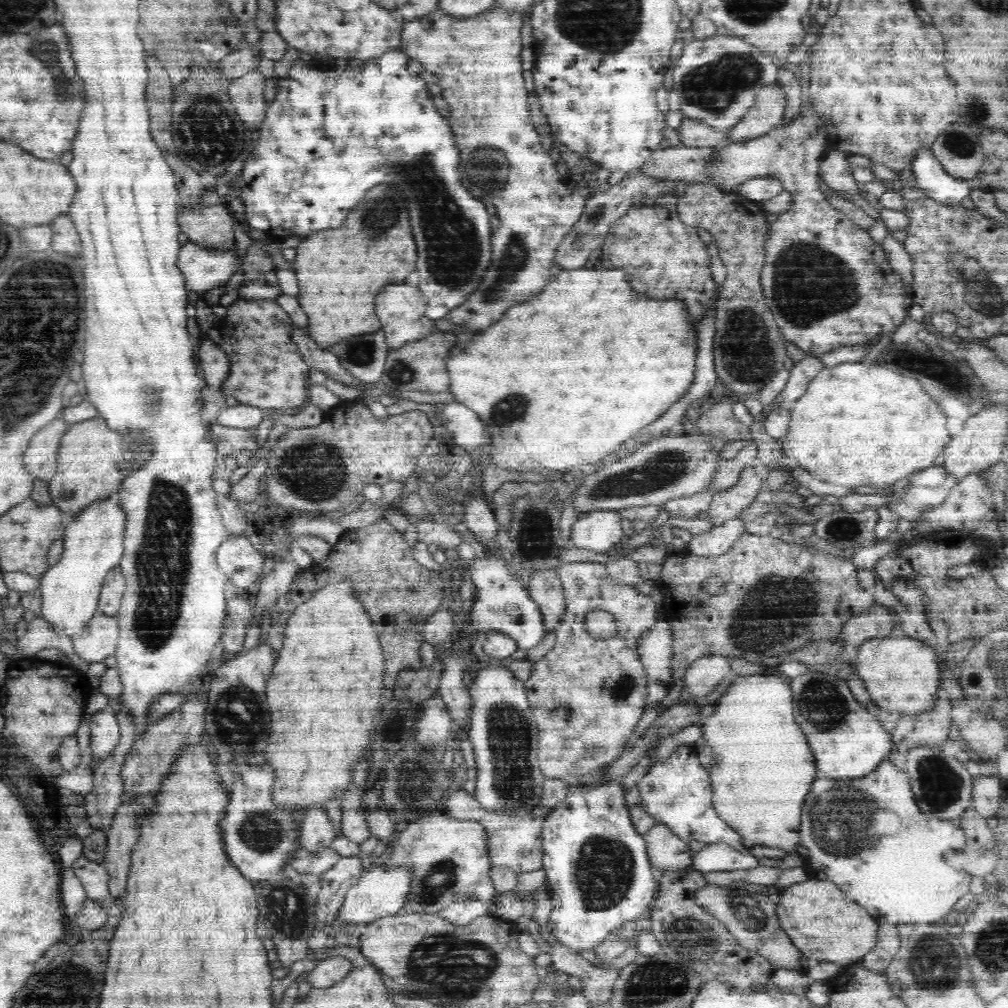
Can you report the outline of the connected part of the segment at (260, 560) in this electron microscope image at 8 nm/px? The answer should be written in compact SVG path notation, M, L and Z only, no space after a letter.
M246 535L229 536L217 550L217 562L238 588L255 590L263 575L264 557Z

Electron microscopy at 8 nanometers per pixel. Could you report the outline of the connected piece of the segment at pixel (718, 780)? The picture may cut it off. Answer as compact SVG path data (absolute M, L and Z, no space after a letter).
M754 675L739 677L730 684L725 694L717 701L714 714L700 722L702 737L708 742L708 746L712 748L713 752L712 763L709 765L708 772L713 787L711 802L714 803L715 810L718 811L719 817L722 818L725 823L728 823L728 826L734 827L742 834L743 842L748 846L760 843L770 847L784 847L787 854L792 854L800 849L802 850L802 848L798 848L798 842L800 842L798 828L800 828L802 817L800 816L800 808L802 808L802 804L804 804L804 798L806 798L808 790L812 788L812 782L815 782L820 776L818 776L814 752L810 752L810 744L806 742L802 730L798 728L798 724L794 722L794 716L792 716L792 714L795 714L795 700L791 684L788 684L783 676Z

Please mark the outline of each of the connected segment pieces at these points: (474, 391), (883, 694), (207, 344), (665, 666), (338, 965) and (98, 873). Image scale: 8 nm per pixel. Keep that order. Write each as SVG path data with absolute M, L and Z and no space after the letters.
M580 267L574 270L563 269L542 294L532 300L512 306L496 324L474 336L470 344L455 351L445 359L449 372L450 394L457 403L465 404L470 410L480 414L480 420L488 428L488 436L492 436L490 446L494 454L490 456L490 464L508 470L520 471L520 468L532 468L534 472L566 472L582 464L597 464L616 451L624 442L636 436L645 426L660 418L675 402L678 402L686 388L694 380L694 358L696 358L696 322L688 318L686 306L680 300L644 300L636 298L630 284L626 282L626 274L622 270L594 270Z
M881 637L869 639L854 651L856 673L864 681L874 704L885 713L898 712L904 715L930 710L936 704L940 685L939 661L942 655L922 641L904 638Z
M204 339L197 350L200 372L208 386L220 390L230 376L231 361L219 345L211 339Z
M660 616L656 630L644 634L644 640L639 641L640 660L646 669L650 682L672 682L675 672L672 668L673 636L670 626Z
M328 952L317 960L317 965L306 978L312 989L324 990L338 984L354 967L345 956Z
M80 856L74 861L71 869L85 888L88 899L101 903L110 896L109 874L103 864L92 862Z

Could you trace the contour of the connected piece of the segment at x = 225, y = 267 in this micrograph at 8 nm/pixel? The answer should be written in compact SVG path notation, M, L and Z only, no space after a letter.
M189 241L181 246L176 264L182 271L186 290L202 294L224 285L230 276L241 270L243 263L237 253L208 252Z

